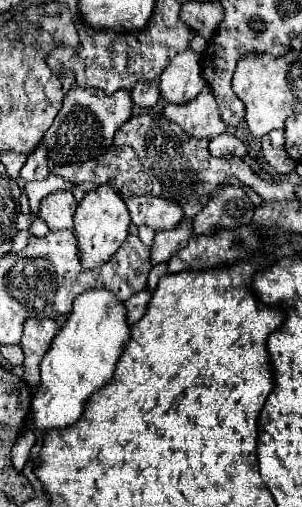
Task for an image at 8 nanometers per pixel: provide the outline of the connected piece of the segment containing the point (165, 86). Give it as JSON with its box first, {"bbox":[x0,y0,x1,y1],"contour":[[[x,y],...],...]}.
{"bbox":[159,48,205,104],"contour":[[[191,48],[179,52],[159,78],[161,98],[171,104],[185,104],[195,100],[203,86],[205,80],[199,68],[199,54],[195,54]]]}

